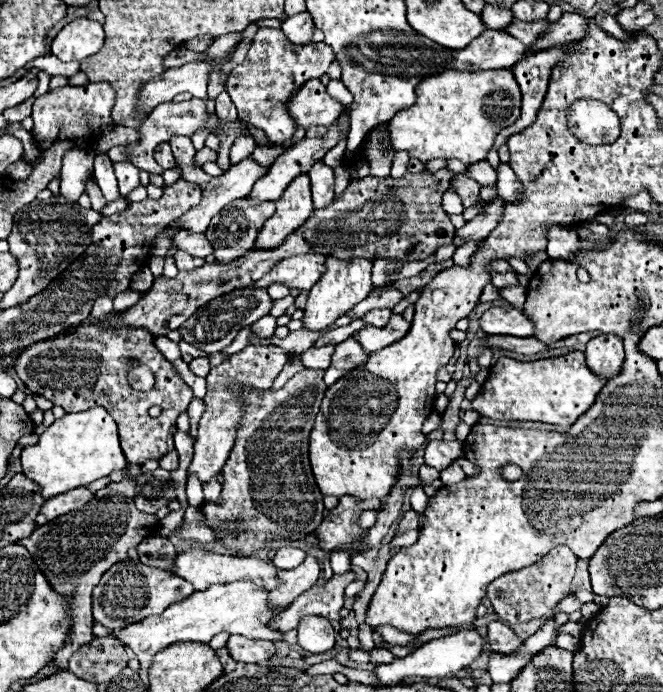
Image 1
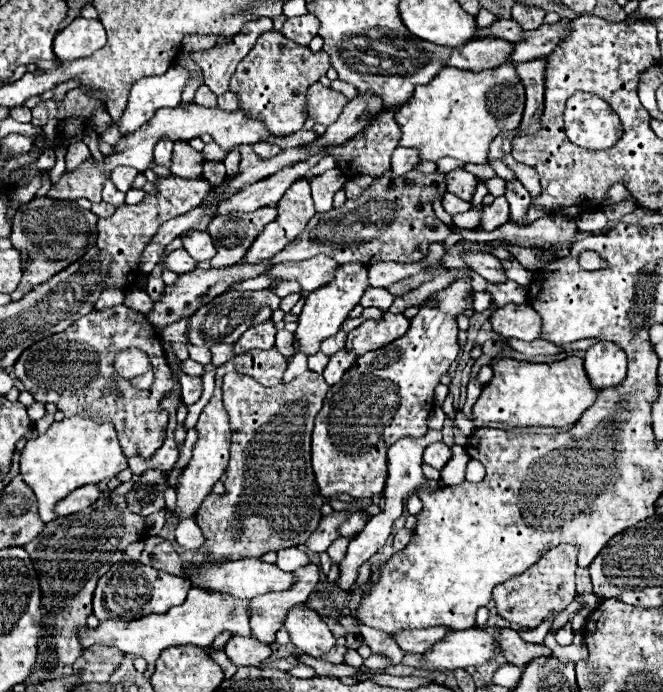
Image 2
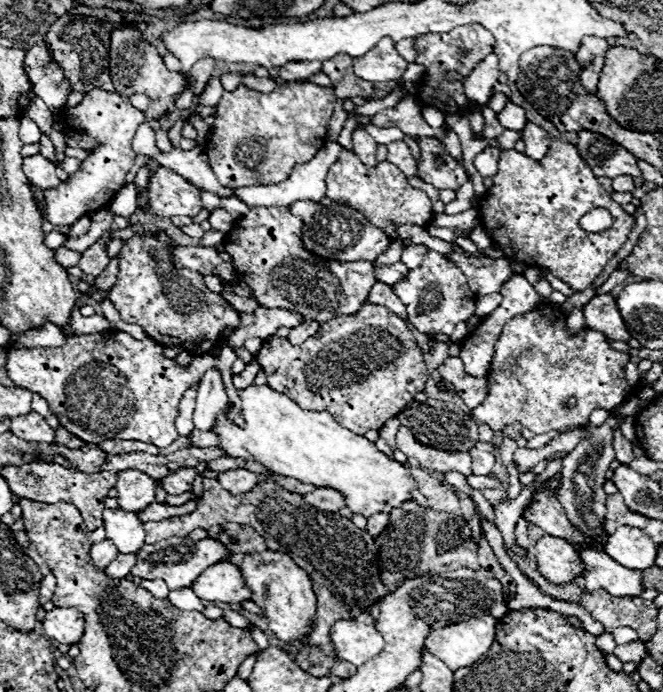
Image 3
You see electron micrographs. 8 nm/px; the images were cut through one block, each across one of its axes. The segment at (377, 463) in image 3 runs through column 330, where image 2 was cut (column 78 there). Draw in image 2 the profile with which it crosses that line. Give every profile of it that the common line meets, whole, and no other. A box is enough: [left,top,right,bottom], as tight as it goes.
[20,416,128,522]

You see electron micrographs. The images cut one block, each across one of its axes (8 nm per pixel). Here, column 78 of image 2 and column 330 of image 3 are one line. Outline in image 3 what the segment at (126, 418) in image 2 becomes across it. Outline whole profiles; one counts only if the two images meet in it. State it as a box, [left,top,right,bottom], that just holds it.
[256,302,428,436]

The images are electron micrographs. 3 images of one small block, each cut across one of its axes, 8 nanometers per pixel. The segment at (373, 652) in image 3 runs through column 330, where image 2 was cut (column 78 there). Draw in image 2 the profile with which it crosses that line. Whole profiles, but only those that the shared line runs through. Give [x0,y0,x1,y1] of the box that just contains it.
[78,588,252,664]

